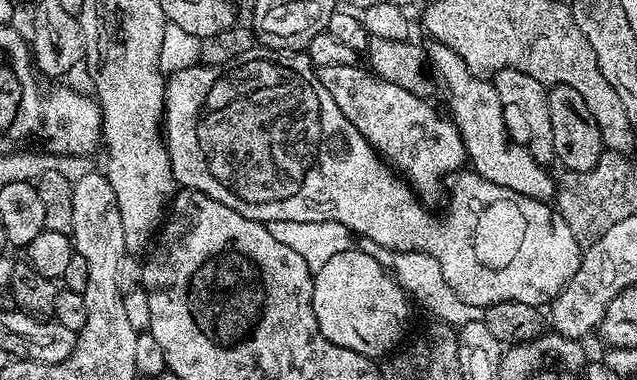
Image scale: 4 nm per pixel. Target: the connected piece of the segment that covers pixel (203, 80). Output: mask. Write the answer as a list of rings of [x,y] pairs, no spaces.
[[[270,50],[265,53],[267,56],[263,60],[254,60],[255,58],[243,58],[233,64],[225,66],[215,66],[213,64],[203,64],[201,62],[194,65],[192,68],[184,68],[175,71],[173,75],[166,81],[166,115],[164,117],[164,135],[166,137],[166,149],[170,155],[172,162],[172,174],[174,175],[175,185],[181,186],[183,189],[191,192],[202,192],[208,198],[212,198],[216,202],[224,202],[224,206],[228,206],[232,210],[236,210],[236,214],[244,214],[244,218],[252,218],[253,220],[261,220],[269,222],[271,220],[283,220],[284,222],[340,222],[344,226],[348,226],[348,230],[355,237],[367,236],[374,244],[379,244],[382,248],[391,248],[391,253],[405,254],[408,252],[423,252],[424,254],[432,254],[432,258],[436,258],[440,262],[440,266],[444,270],[444,274],[448,278],[448,286],[452,286],[452,290],[456,290],[456,294],[460,294],[460,298],[464,298],[468,302],[468,306],[476,306],[485,310],[488,306],[499,304],[500,302],[524,302],[525,304],[533,304],[535,306],[546,306],[553,301],[554,297],[560,294],[560,290],[572,278],[572,274],[576,274],[576,270],[582,261],[584,251],[583,245],[572,234],[572,230],[568,230],[568,222],[564,222],[564,218],[556,211],[549,203],[541,200],[533,200],[524,194],[516,194],[516,190],[508,190],[504,186],[496,186],[496,182],[488,182],[488,178],[484,178],[479,172],[473,170],[463,170],[453,177],[452,183],[449,185],[448,196],[450,192],[450,201],[446,204],[448,212],[448,223],[441,224],[432,213],[426,212],[427,205],[416,195],[413,188],[406,183],[401,175],[395,174],[392,171],[391,165],[383,162],[378,153],[374,151],[366,139],[360,134],[360,130],[356,130],[356,126],[352,126],[348,122],[348,118],[344,118],[344,110],[340,110],[340,106],[336,106],[336,101],[332,99],[332,94],[328,94],[328,90],[324,90],[324,86],[320,82],[315,66],[310,62],[310,58],[305,51],[302,50]]]

